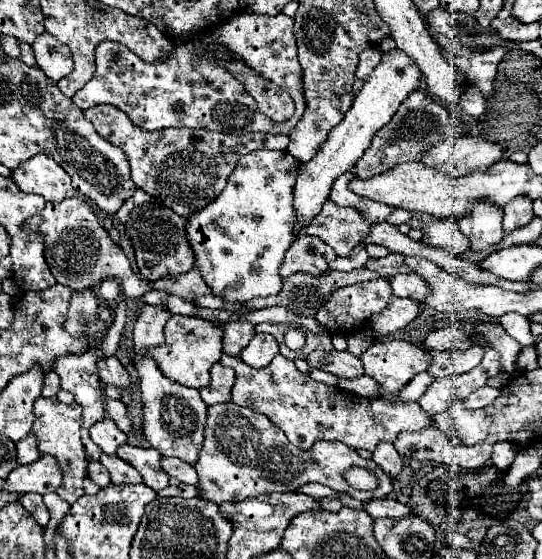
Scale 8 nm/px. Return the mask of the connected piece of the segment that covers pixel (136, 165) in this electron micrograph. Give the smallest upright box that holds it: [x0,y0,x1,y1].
[84,105,290,215]

